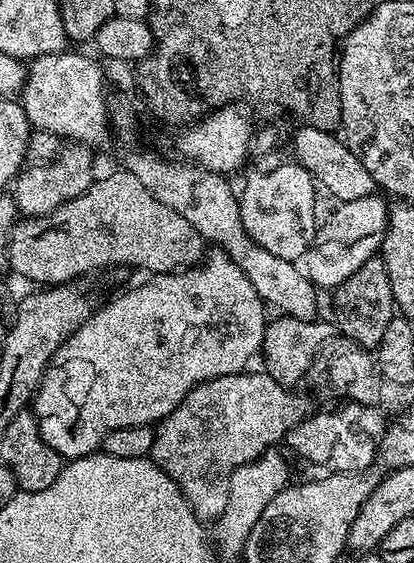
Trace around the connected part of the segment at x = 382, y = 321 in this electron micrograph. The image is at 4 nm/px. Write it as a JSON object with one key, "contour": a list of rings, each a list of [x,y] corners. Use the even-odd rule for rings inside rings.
{"contour":[[[376,255],[365,263],[361,263],[361,267],[357,267],[357,271],[353,271],[353,275],[349,275],[349,279],[345,279],[345,283],[335,286],[330,297],[331,313],[335,316],[335,325],[339,328],[338,332],[342,336],[348,337],[353,343],[357,343],[364,351],[378,350],[384,335],[386,335],[387,328],[397,317],[393,287],[389,287],[389,271],[385,271],[382,256]]]}

